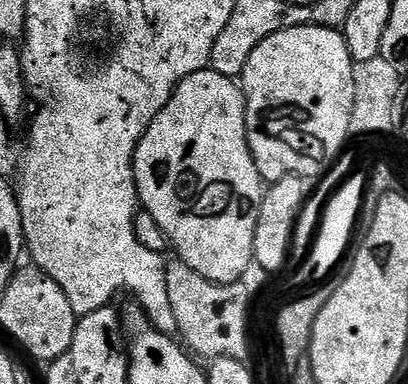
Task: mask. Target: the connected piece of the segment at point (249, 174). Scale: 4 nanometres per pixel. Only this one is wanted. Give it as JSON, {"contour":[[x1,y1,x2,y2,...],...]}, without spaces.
{"contour":[[206,69,191,73,191,77,182,81,171,101,163,105,147,133,143,133,135,149,133,172,140,206,155,217,155,225,163,229,166,244,177,250,178,260,207,281,235,283,246,278,245,270,255,263,255,225,267,187,247,141,245,92,234,80]]}

